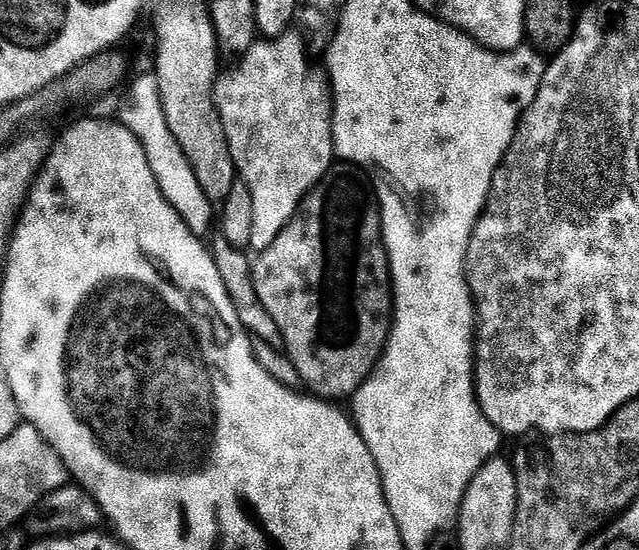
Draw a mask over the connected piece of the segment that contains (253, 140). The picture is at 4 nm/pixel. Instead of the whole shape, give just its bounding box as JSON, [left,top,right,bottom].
[214,34,333,254]

